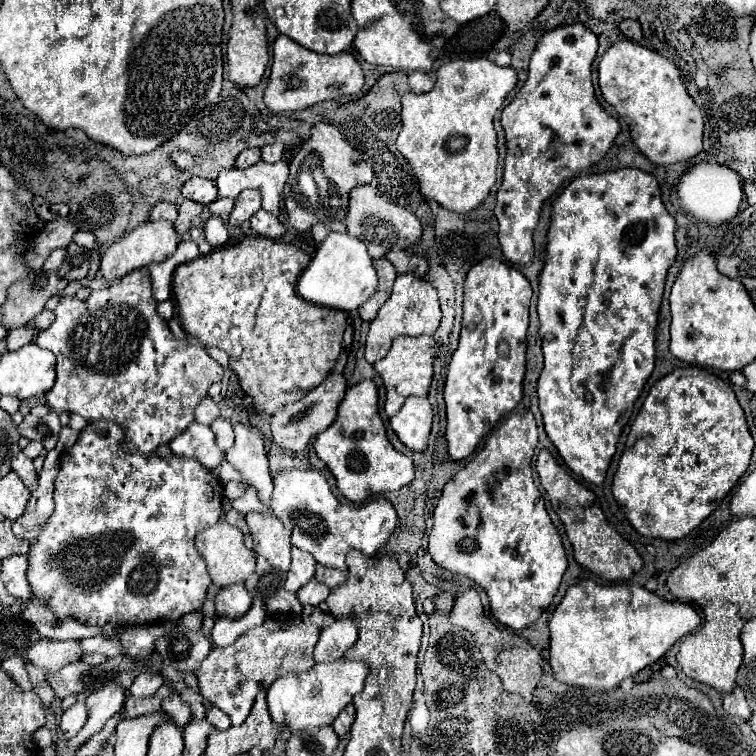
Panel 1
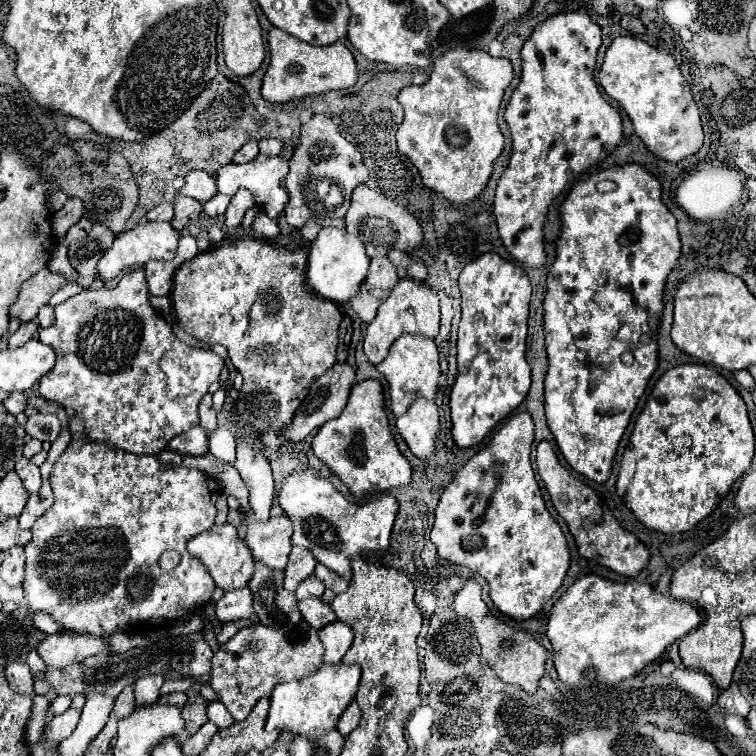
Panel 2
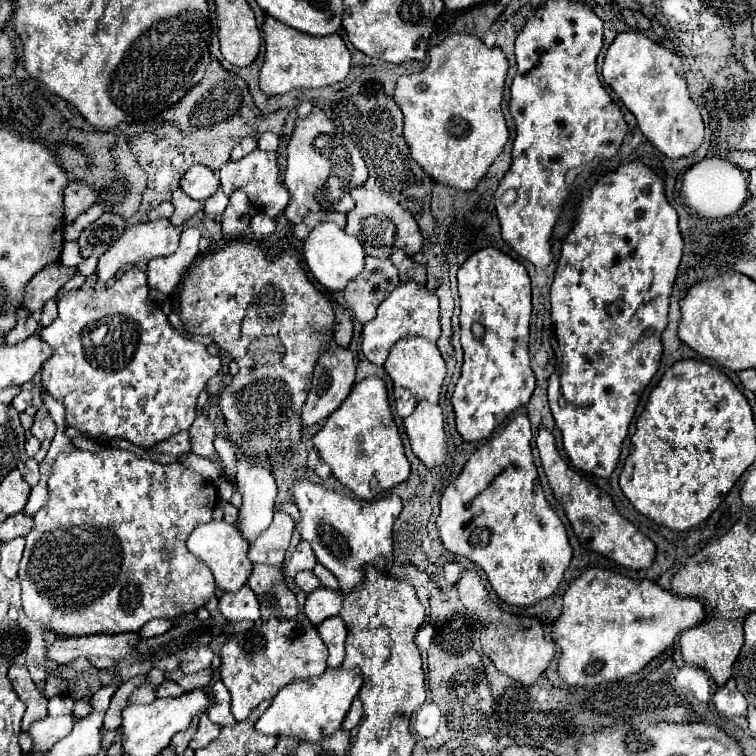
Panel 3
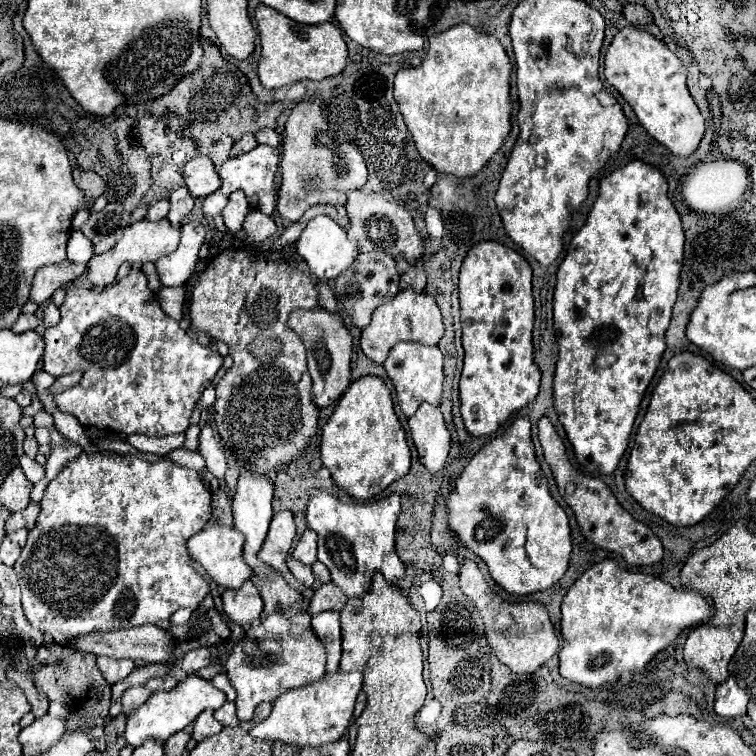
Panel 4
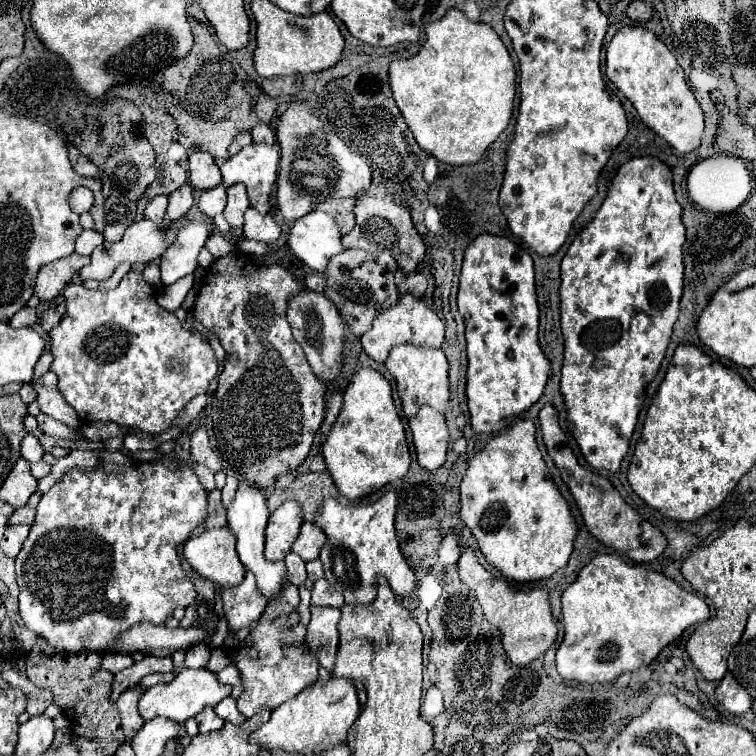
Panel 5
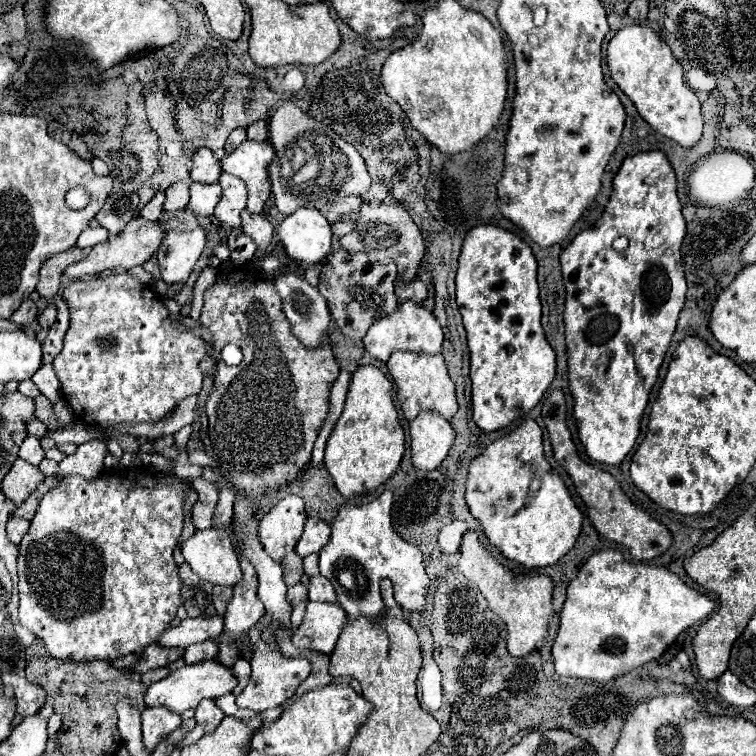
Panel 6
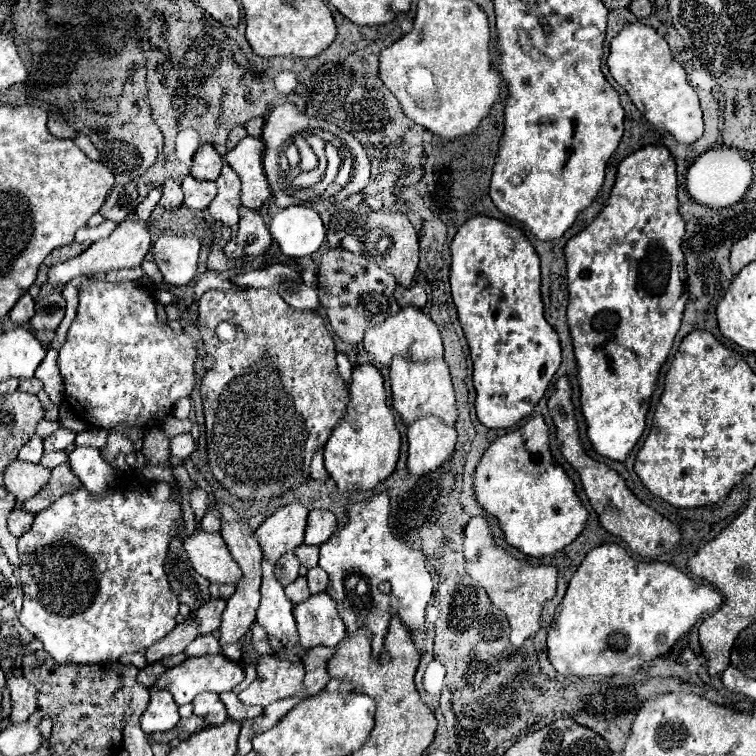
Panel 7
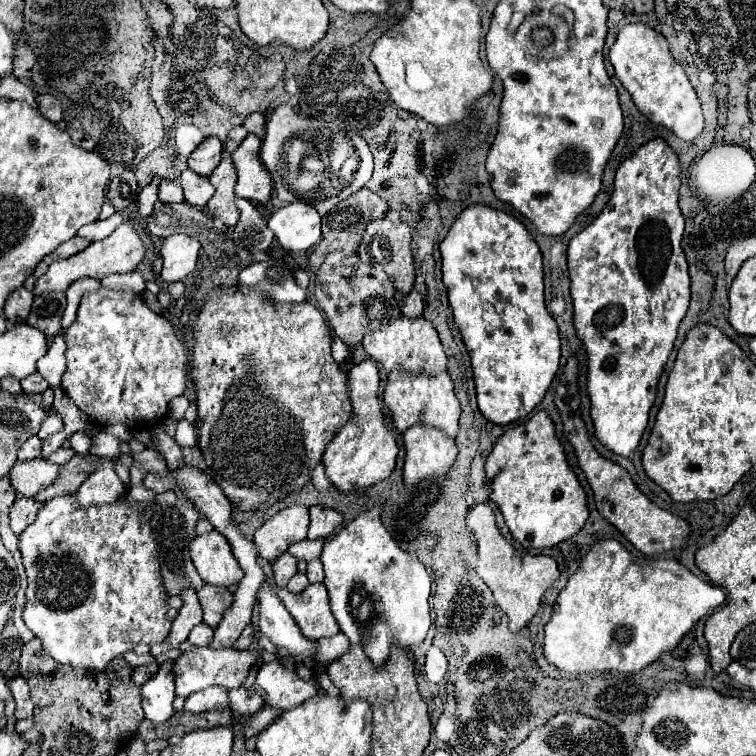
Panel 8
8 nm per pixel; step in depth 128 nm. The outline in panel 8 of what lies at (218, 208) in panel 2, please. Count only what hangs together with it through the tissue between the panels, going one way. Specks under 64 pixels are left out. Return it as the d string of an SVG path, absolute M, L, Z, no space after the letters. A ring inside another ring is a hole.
M184 170L180 176L184 188L184 200L192 206L206 206L206 202L214 196L214 186L208 182L206 176L200 176L192 170Z

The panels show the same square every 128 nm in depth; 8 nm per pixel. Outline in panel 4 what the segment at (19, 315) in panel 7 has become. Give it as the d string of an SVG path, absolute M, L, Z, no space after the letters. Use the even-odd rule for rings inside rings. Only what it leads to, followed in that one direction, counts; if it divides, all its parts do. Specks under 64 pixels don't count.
M20 314L16 324L10 328L12 332L26 332L26 330L34 330L38 324L38 318L34 314Z

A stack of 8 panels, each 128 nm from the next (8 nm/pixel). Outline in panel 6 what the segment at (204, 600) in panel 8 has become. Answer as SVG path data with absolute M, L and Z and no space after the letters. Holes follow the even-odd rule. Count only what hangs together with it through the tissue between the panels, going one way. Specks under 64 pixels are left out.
M214 614L212 618L186 618L180 622L180 626L166 630L158 642L168 648L176 646L186 648L188 644L196 644L200 640L214 640L220 632L222 632L222 616L218 614Z

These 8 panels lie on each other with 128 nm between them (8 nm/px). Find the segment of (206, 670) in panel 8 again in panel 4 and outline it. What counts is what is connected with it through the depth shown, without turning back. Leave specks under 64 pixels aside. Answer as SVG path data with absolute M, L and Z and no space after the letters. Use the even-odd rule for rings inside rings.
M188 674L182 682L176 684L176 688L168 692L158 690L140 708L136 708L136 712L128 718L126 724L126 740L130 746L140 746L140 742L144 742L146 738L156 738L156 740L160 738L162 742L166 742L172 734L184 730L190 722L194 722L202 710L206 708L218 710L224 702L226 702L224 692L214 688L210 680L204 680L196 674Z

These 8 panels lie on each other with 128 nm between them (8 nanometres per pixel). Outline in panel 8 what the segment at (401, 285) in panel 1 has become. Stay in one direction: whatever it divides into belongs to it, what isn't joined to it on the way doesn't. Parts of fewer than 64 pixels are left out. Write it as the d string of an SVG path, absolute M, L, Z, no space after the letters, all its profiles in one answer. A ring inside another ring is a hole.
M402 316L396 322L390 322L388 326L384 326L382 330L366 334L362 340L362 346L364 346L366 354L372 356L372 360L382 364L382 368L386 372L402 370L402 372L420 374L428 366L428 374L438 374L438 372L446 370L446 366L448 366L448 358L442 350L442 344L440 344L436 330L424 318Z

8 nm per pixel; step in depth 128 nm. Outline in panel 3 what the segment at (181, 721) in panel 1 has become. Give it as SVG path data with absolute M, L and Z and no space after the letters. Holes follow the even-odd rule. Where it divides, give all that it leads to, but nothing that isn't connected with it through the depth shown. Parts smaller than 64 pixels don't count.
M164 680L158 688L156 688L156 694L160 698L168 698L168 696L180 696L184 690L178 686L178 682L172 682L172 680Z

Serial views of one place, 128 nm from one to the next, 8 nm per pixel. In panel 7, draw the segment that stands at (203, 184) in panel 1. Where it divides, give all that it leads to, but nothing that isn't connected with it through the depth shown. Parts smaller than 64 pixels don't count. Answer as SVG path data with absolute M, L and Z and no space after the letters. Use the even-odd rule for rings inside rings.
M202 144L192 160L192 176L200 176L200 180L216 180L220 176L220 168L224 166L222 156L214 150L212 144Z

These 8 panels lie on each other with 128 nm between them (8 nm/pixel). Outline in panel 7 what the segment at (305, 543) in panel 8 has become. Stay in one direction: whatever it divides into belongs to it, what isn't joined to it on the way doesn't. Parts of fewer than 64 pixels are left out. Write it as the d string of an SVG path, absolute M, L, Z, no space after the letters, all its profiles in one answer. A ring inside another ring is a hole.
M302 544L302 546L294 548L294 554L298 556L300 564L304 564L306 568L318 566L318 548L316 548L316 546L306 546L306 544Z

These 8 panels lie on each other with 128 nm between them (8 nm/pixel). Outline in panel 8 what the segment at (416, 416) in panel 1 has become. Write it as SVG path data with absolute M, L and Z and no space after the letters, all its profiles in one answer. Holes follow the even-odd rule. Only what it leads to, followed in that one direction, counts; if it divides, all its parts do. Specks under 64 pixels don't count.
M412 426L404 432L404 484L414 486L426 478L444 476L456 460L456 444L438 428Z

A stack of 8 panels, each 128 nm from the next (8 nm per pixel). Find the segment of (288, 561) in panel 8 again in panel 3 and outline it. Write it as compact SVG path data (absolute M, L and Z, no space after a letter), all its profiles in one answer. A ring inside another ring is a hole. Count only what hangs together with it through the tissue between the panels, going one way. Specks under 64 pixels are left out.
M298 572L296 578L294 578L294 582L296 582L296 586L298 586L300 590L304 590L306 594L314 592L314 590L320 586L320 580L316 580L316 576L314 576L312 572Z

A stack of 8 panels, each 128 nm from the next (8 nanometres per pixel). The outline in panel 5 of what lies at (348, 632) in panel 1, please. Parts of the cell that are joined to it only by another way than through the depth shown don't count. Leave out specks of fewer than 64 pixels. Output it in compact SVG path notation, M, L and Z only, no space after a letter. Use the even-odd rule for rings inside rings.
M312 606L312 620L306 628L304 644L314 652L328 672L334 668L334 658L338 652L338 622L340 608L328 606Z

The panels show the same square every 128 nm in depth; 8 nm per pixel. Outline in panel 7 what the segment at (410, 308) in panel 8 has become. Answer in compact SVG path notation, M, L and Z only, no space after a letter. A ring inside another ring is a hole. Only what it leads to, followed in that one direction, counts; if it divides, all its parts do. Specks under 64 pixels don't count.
M414 284L414 286L406 288L406 292L404 292L404 296L402 296L400 304L402 304L402 306L412 304L412 306L416 306L416 308L422 308L422 306L426 304L426 300L428 300L428 298L426 298L424 288L422 288L420 284Z

